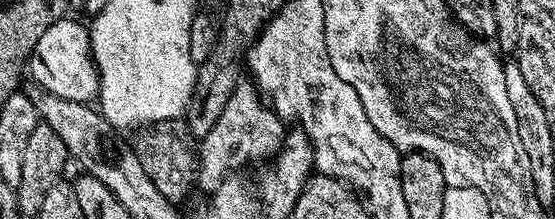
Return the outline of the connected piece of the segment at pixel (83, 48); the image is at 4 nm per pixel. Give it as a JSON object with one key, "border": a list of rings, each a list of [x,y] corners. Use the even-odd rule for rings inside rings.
{"border":[[[63,18],[52,22],[36,42],[34,52],[28,57],[28,76],[37,87],[56,94],[65,100],[90,104],[98,94],[98,68],[90,49],[90,29],[81,19]]]}

